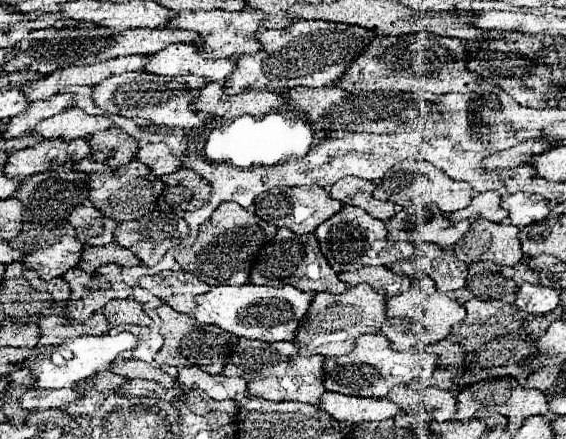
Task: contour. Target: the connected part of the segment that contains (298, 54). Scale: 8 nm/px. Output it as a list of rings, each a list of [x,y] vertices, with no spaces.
[[[300,19],[284,29],[266,29],[258,33],[264,49],[254,55],[242,55],[236,61],[236,69],[226,79],[226,93],[242,93],[244,89],[274,89],[286,91],[298,85],[326,87],[342,79],[350,63],[360,57],[378,35],[360,25],[330,23],[330,21],[306,21]]]

